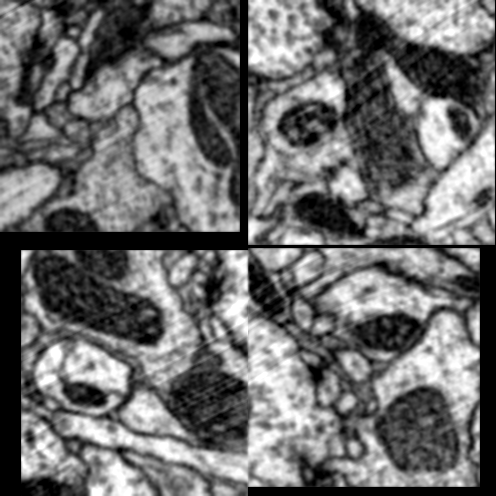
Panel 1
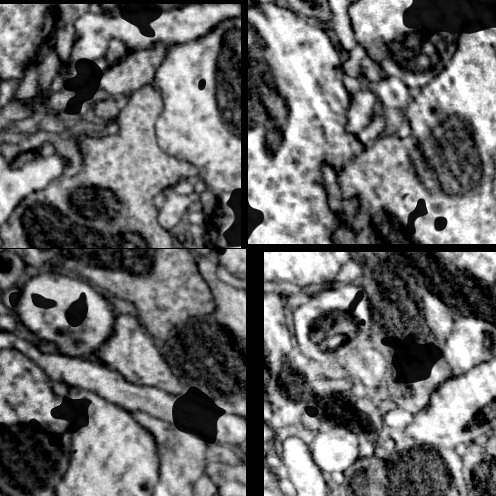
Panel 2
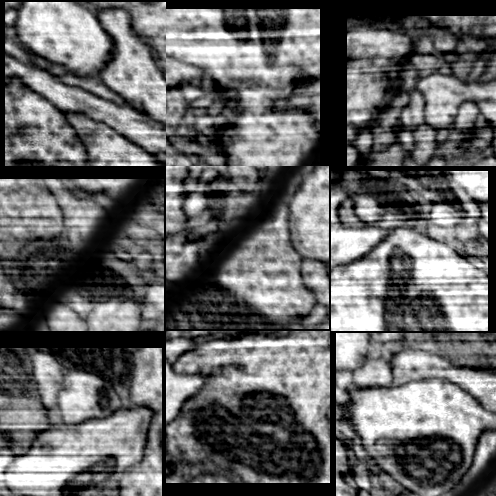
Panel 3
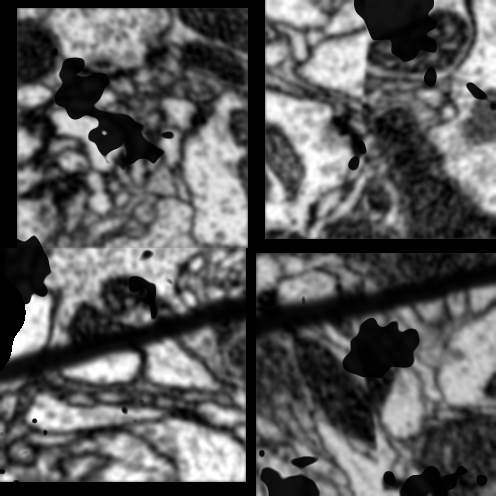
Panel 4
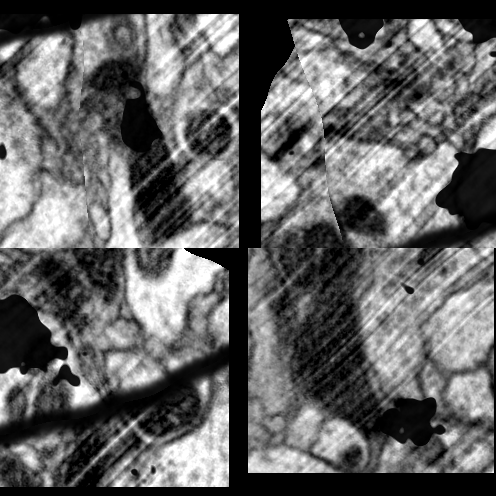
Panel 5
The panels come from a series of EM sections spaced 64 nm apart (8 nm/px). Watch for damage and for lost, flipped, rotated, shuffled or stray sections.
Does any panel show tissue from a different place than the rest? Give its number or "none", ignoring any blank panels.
none

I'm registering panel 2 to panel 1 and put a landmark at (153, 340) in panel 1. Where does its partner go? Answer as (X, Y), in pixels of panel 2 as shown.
(147, 278)

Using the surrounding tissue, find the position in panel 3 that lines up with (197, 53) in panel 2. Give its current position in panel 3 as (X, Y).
(363, 279)

